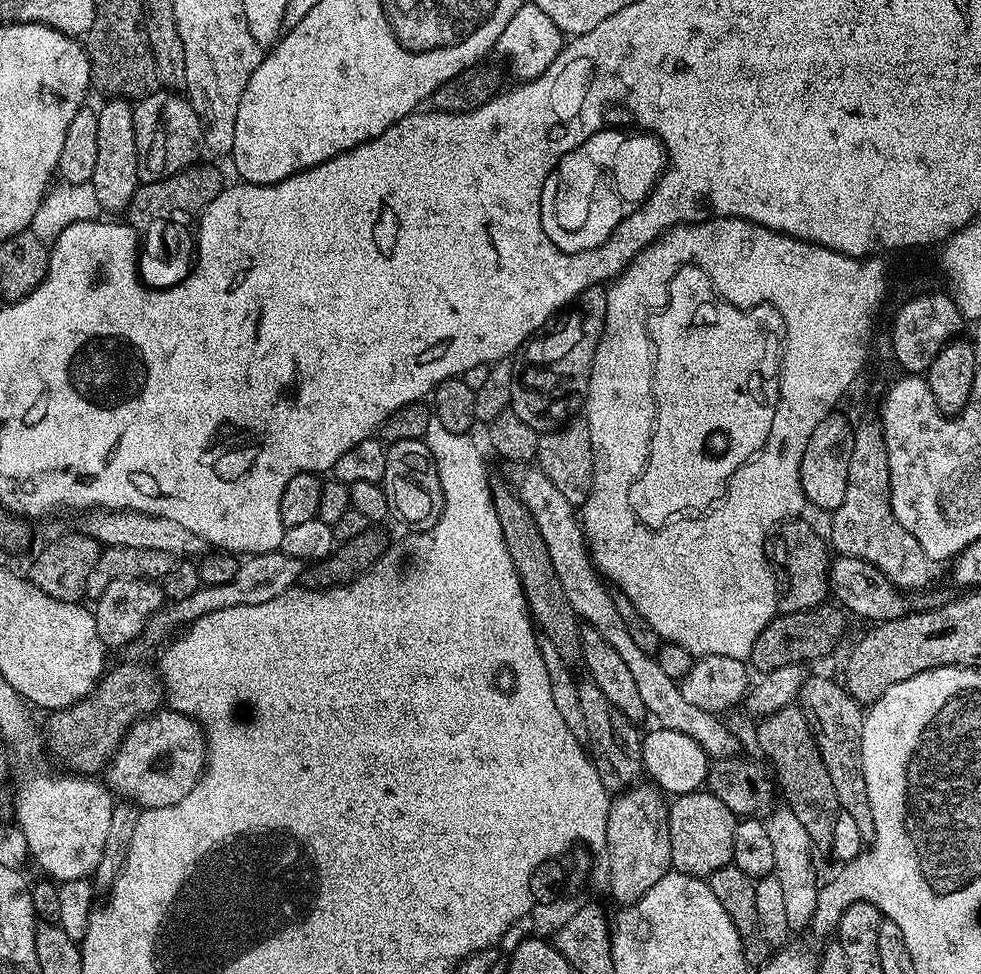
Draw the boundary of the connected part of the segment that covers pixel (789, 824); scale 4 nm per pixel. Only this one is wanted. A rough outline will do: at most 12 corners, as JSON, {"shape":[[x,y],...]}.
{"shape":[[766,820],[789,925],[811,925],[820,890],[806,826]]}

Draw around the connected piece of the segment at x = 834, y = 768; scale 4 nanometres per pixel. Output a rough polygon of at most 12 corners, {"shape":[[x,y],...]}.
{"shape":[[809,675],[799,707],[840,811],[874,838],[862,770],[864,712],[847,687]]}

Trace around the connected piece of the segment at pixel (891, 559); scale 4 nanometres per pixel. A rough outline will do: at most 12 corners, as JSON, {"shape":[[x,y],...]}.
{"shape":[[856,428],[846,498],[830,516],[841,556],[897,588],[934,564],[888,507],[888,451]]}

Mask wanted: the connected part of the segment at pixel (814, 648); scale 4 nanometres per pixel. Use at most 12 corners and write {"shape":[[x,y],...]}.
{"shape":[[832,602],[784,612],[762,630],[751,667],[820,660],[844,636]]}

